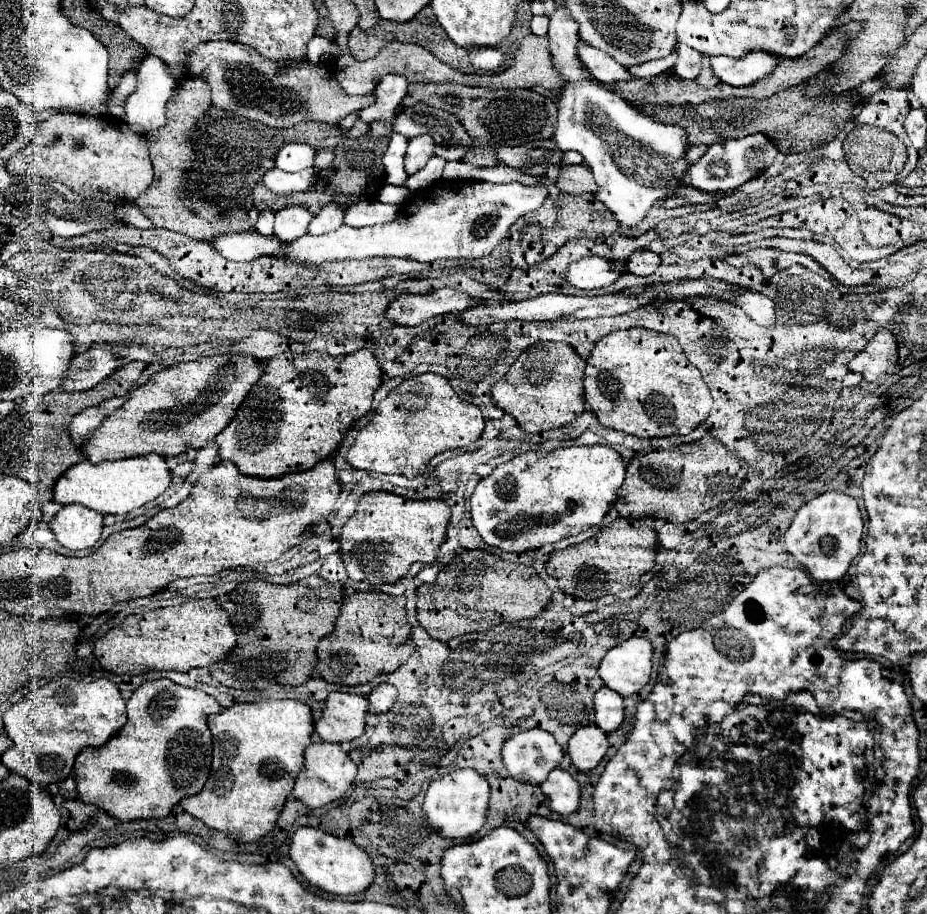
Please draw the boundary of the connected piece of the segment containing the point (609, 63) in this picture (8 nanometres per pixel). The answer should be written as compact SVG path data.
M579 42L579 58L581 62L591 70L591 74L601 82L601 84L613 84L613 82L621 82L621 80L629 80L635 78L625 66L621 66L615 58L609 58L609 54L587 46L583 42Z

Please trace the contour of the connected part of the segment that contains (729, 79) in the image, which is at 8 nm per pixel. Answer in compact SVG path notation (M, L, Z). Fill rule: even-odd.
M755 50L741 60L729 56L709 56L713 74L729 86L749 86L771 74L777 62L779 58L765 54L763 50Z

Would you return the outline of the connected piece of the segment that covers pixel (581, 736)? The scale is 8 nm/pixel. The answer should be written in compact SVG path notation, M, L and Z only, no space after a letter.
M595 724L579 728L569 738L567 754L571 756L573 766L581 772L593 770L603 760L605 752L607 752L607 736Z

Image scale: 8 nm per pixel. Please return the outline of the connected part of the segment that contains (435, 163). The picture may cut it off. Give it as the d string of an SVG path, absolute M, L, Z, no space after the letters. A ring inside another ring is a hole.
M433 156L423 170L419 170L417 174L411 174L411 176L405 180L405 186L407 186L409 190L413 190L413 192L423 190L423 188L427 188L427 186L433 186L435 182L441 180L443 166L445 166L445 160L439 158L439 156Z

